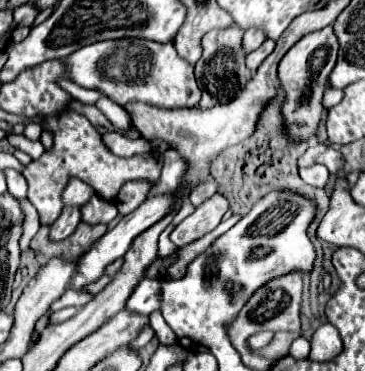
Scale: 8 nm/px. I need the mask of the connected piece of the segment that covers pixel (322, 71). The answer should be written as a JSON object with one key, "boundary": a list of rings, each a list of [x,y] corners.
{"boundary":[[[327,26],[327,28],[321,28],[313,34],[307,34],[303,36],[281,60],[279,64],[279,80],[283,84],[283,90],[287,94],[287,102],[283,106],[283,112],[285,112],[285,120],[287,120],[287,128],[289,128],[289,134],[293,138],[311,138],[315,136],[315,128],[319,118],[319,110],[321,110],[321,98],[323,98],[323,92],[329,84],[329,74],[337,62],[337,52],[339,52],[339,40],[335,36],[335,30],[333,26]]]}

